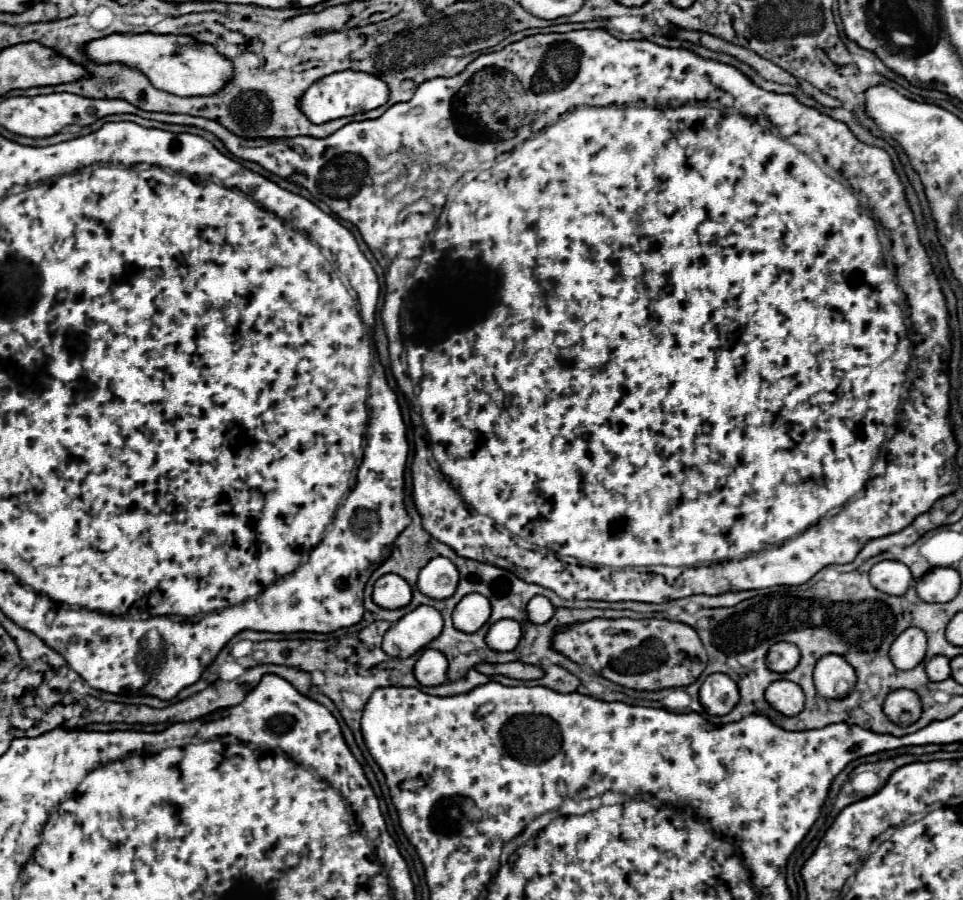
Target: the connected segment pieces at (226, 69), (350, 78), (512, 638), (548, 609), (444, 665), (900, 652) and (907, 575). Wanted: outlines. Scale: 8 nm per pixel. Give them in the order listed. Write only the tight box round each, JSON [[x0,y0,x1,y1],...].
[[86,33,234,97],[300,71,390,123],[486,619,522,651],[526,595,554,623],[414,649,448,687],[890,627,926,671],[870,561,912,595]]

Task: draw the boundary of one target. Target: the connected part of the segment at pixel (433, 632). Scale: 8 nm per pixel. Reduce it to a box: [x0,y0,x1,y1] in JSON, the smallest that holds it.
[382,605,442,657]

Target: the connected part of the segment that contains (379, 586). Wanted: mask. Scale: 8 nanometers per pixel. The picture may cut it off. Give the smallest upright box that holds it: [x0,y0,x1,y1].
[372,573,412,609]

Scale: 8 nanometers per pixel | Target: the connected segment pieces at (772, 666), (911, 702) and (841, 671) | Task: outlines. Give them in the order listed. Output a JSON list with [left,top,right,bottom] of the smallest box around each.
[[766,641,800,673],[882,689,922,725],[814,655,856,699]]

